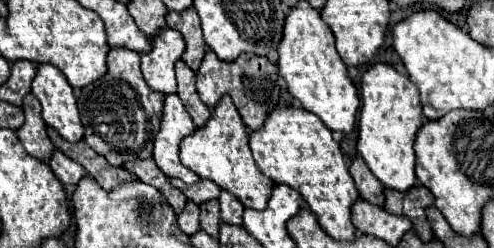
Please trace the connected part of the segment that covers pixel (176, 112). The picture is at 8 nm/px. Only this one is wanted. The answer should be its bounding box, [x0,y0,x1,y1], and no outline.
[153,95,199,185]

